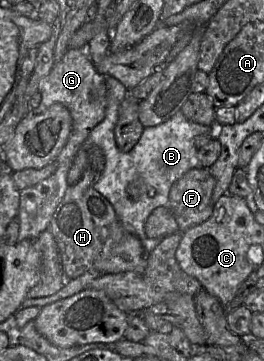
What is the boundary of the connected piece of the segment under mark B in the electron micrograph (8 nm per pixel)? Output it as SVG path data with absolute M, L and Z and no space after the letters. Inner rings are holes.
M106 77L107 105L105 118L96 125L88 135L88 143L95 144L104 153L105 168L93 187L113 206L123 227L135 234L149 254L161 241L159 238L148 238L145 234L145 222L154 209L167 206L169 193L173 184L191 169L201 168L198 149L195 147L196 136L211 134L219 125L205 126L188 120L182 111L177 112L166 122L157 126L144 128L136 145L128 153L121 152L115 141L114 129L118 121L119 108L128 89L117 79ZM135 178L142 178L148 186L148 198L131 200L126 192L128 184Z

